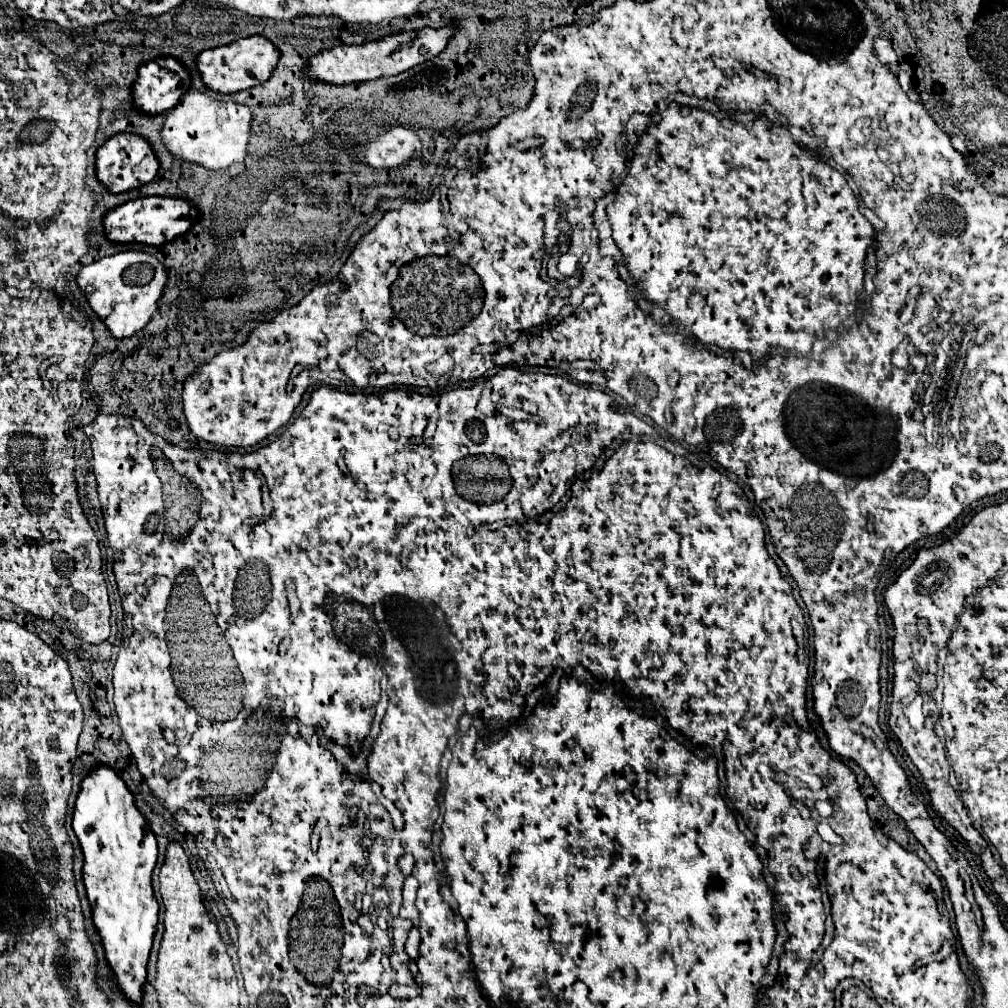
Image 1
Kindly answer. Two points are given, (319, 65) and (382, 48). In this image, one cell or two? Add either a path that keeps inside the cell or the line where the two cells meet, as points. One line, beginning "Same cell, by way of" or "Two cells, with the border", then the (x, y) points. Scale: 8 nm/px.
Same cell, by way of (382, 51)

